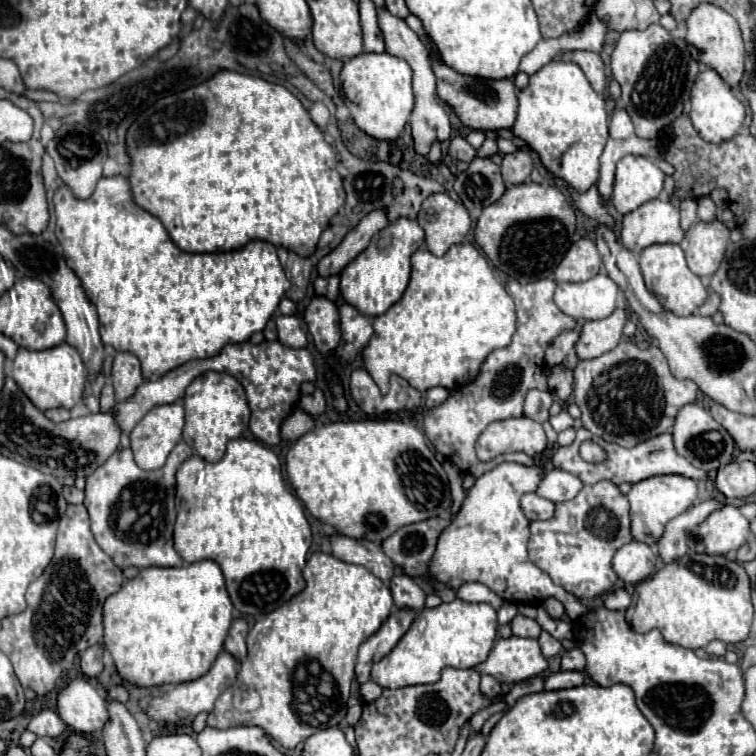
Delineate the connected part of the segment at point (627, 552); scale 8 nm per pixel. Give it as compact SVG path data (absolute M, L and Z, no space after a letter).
M631 541L621 547L613 557L613 569L619 579L627 583L639 583L655 571L657 555L653 547L641 541Z

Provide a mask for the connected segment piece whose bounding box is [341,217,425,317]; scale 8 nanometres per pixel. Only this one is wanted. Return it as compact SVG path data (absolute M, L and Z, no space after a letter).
M399 217L395 223L381 229L371 239L369 247L341 271L343 299L369 317L383 315L405 293L411 275L411 255L423 247L425 247L425 231L419 227L419 223L415 219Z

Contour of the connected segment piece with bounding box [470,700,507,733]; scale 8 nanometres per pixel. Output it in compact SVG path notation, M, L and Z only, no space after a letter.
M502 700L501 702L496 703L494 706L490 706L487 709L483 709L481 711L477 712L470 719L471 733L481 730L485 721L487 720L487 718L489 718L491 716L491 714L497 713L499 711L505 711L506 709L507 709L507 705L506 705L505 701Z

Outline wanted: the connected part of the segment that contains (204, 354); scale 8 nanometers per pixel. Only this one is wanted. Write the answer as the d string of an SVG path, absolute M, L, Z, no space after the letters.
M117 175L117 177L101 177L97 183L95 193L89 199L77 199L69 187L61 185L55 191L53 197L53 205L55 205L55 217L57 217L57 229L55 235L63 247L65 253L65 261L67 265L77 273L77 277L83 283L83 289L87 293L87 297L93 301L93 305L97 307L97 315L99 315L99 333L101 333L101 341L105 345L115 347L115 351L129 351L133 355L139 357L141 367L143 367L143 377L147 381L157 381L161 379L165 373L173 371L175 367L193 361L193 359L209 359L215 357L225 345L229 343L245 343L253 333L263 331L267 321L271 319L271 315L275 313L281 297L285 295L285 291L291 287L289 279L285 277L285 271L277 259L277 247L267 243L267 241L251 241L245 247L237 249L237 251L229 251L229 253L185 253L181 251L171 237L167 235L163 223L153 217L151 213L147 213L145 209L141 209L135 201L133 201L133 193L129 187L129 177L127 175Z

